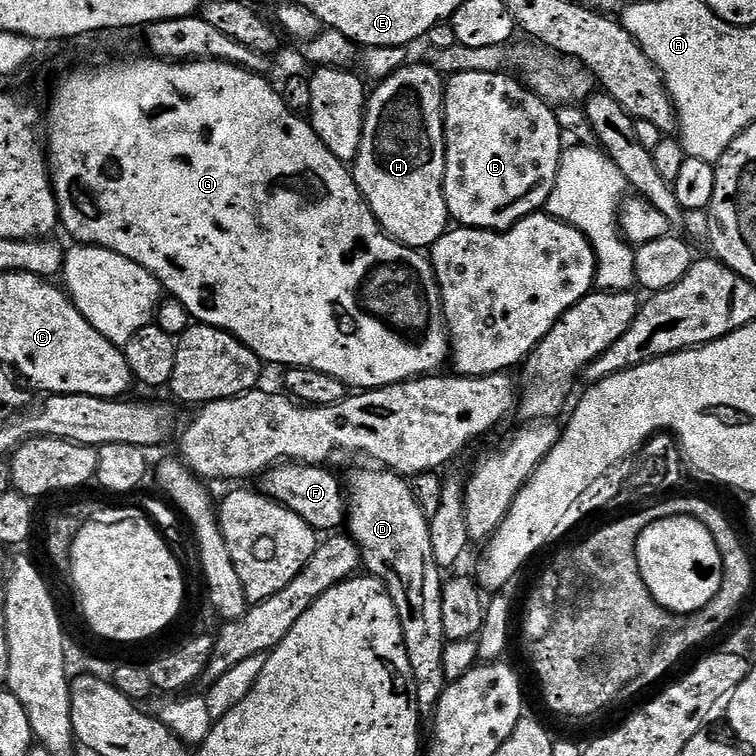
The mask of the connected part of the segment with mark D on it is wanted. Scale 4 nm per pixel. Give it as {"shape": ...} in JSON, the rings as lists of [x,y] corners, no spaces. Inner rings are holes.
{"shape":[[[364,468],[361,472],[352,472],[346,476],[346,495],[348,498],[348,515],[346,517],[347,535],[360,548],[362,564],[371,575],[378,577],[388,588],[390,598],[398,610],[402,622],[406,654],[410,658],[410,670],[414,670],[414,682],[418,694],[418,706],[421,717],[428,718],[435,713],[444,689],[450,681],[446,678],[443,666],[444,631],[442,630],[442,569],[436,565],[434,546],[430,538],[430,516],[422,505],[416,501],[407,479],[398,472],[376,470],[371,472]]]}

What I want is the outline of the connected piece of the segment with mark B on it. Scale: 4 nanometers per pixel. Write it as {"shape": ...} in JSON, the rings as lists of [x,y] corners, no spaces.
{"shape":[[[456,72],[447,77],[444,89],[444,145],[446,146],[446,170],[444,171],[444,197],[448,207],[448,215],[457,225],[466,228],[490,228],[503,230],[513,228],[522,218],[531,216],[545,207],[554,190],[554,182],[560,169],[560,154],[566,147],[565,137],[558,122],[553,105],[524,87],[515,75],[502,72]]]}

